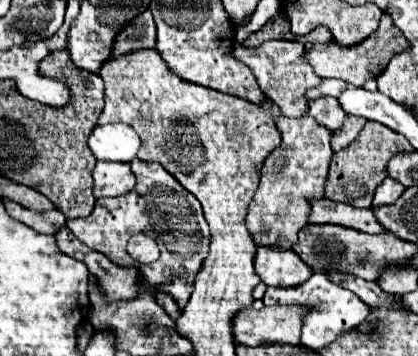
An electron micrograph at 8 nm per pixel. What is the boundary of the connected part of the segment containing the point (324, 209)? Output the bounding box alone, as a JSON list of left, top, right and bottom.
[310,198,384,234]

